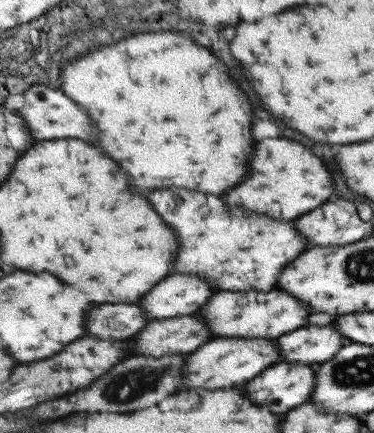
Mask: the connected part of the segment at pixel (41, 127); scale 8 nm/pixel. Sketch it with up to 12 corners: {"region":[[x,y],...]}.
{"region":[[63,90],[22,93],[35,139],[97,139],[91,117]]}

